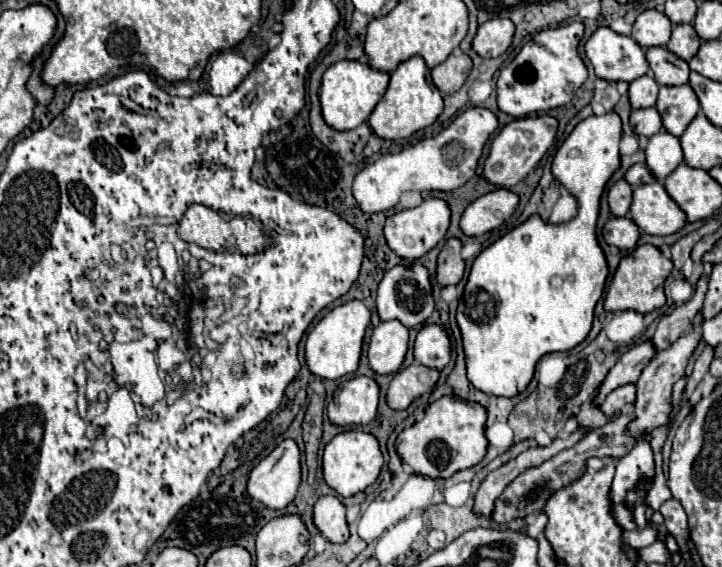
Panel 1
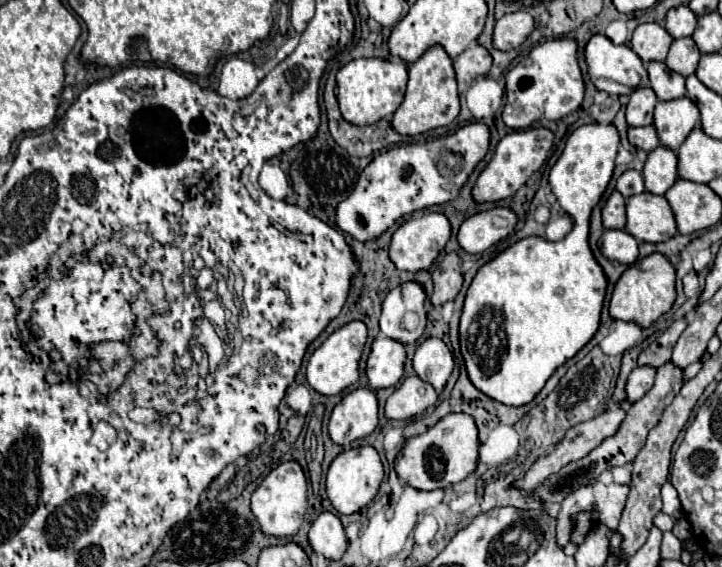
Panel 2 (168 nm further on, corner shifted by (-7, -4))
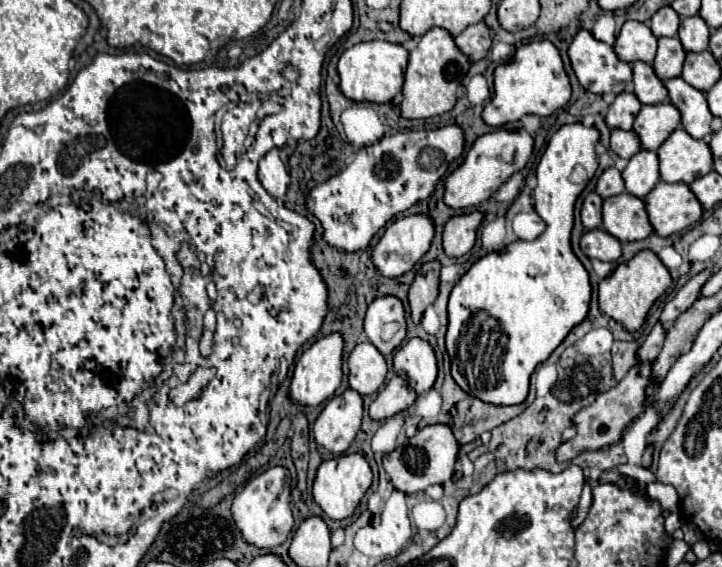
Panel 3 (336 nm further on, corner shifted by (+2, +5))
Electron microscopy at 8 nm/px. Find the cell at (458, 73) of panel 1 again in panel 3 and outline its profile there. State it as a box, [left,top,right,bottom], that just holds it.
[456,22,492,62]

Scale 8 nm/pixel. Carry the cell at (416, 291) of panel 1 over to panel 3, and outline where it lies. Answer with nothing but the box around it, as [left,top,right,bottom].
[364,296,406,354]

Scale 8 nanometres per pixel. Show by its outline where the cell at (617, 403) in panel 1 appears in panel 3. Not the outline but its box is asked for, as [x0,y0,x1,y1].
[636,322,666,360]

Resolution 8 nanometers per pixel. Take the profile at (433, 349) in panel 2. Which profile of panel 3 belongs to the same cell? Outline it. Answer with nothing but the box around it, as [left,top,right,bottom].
[394,338,438,394]

